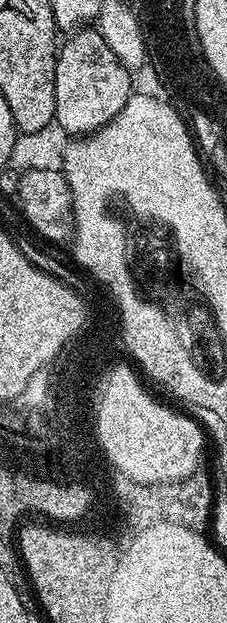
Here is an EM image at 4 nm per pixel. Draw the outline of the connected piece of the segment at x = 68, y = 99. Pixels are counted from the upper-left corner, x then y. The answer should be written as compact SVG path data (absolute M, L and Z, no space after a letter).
M82 27L57 51L55 63L55 121L69 135L88 135L103 128L127 103L135 86L131 70L107 47L96 27Z

